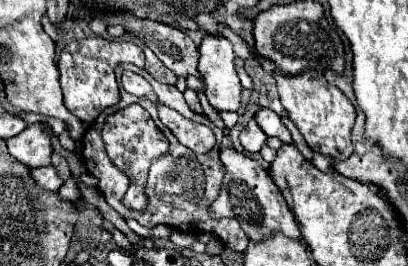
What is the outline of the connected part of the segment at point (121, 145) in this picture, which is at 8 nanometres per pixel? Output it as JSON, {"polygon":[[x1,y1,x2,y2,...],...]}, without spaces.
{"polygon":[[131,104,125,110,119,110,119,112,111,114,111,116,107,116,101,134,103,134,103,144,105,144,105,150,107,150,109,158,121,170,125,170,127,176,131,178,131,186,129,186,129,190,127,190,127,194,123,198,123,204,127,208,133,208,133,210,147,208,147,196,143,194,143,190,145,190,145,182,147,182,149,162,167,152,167,148,169,148,167,138,155,126,155,122,151,120,149,112,143,110,139,104]]}

